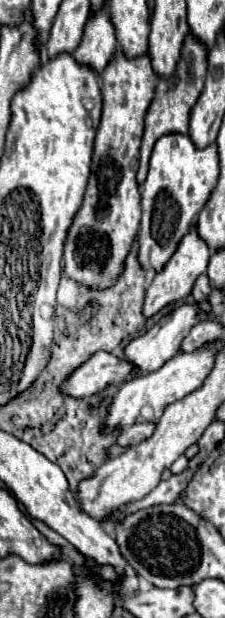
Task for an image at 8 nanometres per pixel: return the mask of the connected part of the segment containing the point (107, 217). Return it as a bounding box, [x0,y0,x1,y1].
[64,51,156,289]

